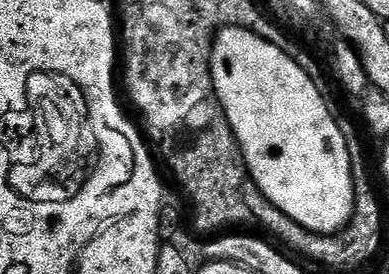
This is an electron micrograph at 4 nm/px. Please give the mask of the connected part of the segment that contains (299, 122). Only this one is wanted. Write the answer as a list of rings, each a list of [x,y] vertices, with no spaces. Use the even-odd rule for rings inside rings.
[[[228,26],[225,30],[219,30],[216,38],[213,39],[213,83],[217,99],[221,101],[223,112],[229,121],[228,127],[232,137],[236,138],[237,143],[241,145],[241,154],[245,157],[248,177],[263,192],[263,196],[267,196],[267,200],[271,200],[271,204],[277,210],[284,212],[287,218],[303,224],[303,228],[307,228],[311,232],[336,234],[338,230],[344,230],[353,218],[353,205],[357,199],[357,189],[353,186],[353,161],[349,155],[347,140],[337,123],[337,118],[329,111],[329,106],[325,103],[326,95],[313,83],[311,76],[307,76],[307,72],[303,72],[303,68],[299,68],[299,64],[295,64],[295,60],[291,60],[291,56],[287,56],[287,52],[283,52],[266,38],[260,38],[257,34],[243,29],[242,26]]]

